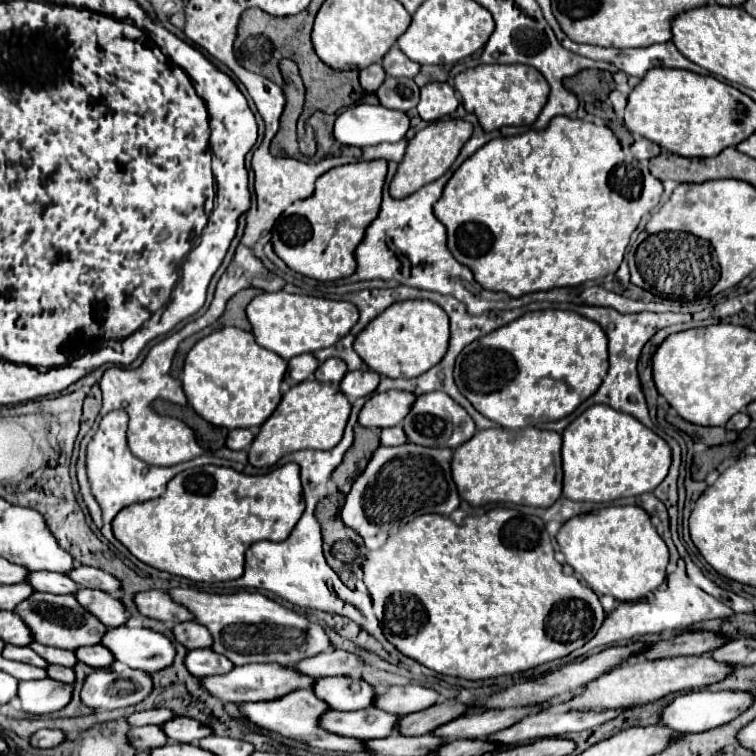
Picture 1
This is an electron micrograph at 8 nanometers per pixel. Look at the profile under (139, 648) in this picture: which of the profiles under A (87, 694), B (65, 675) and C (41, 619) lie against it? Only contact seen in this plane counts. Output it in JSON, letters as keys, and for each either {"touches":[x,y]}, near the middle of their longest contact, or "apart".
{"A":{"touches":[139,669]},"B":"apart","C":{"touches":[102,635]}}

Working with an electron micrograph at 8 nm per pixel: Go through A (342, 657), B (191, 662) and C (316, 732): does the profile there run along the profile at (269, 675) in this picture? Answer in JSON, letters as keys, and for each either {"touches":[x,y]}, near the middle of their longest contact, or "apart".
{"A":{"touches":[302,674]},"B":{"touches":[216,674]},"C":{"touches":[276,696]}}

